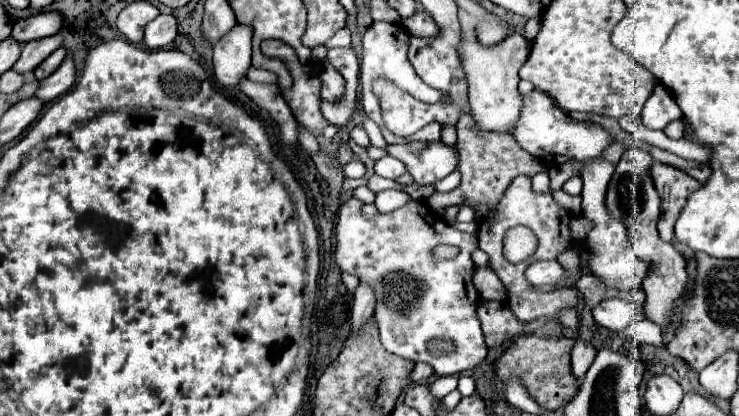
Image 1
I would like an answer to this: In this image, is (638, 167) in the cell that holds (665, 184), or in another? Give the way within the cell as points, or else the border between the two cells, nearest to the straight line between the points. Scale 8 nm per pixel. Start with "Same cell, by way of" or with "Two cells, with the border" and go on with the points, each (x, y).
Two cells, with the border (653, 161), (649, 174), (651, 174), (653, 184), (661, 199), (660, 218), (657, 222), (658, 233), (664, 241), (673, 243)

